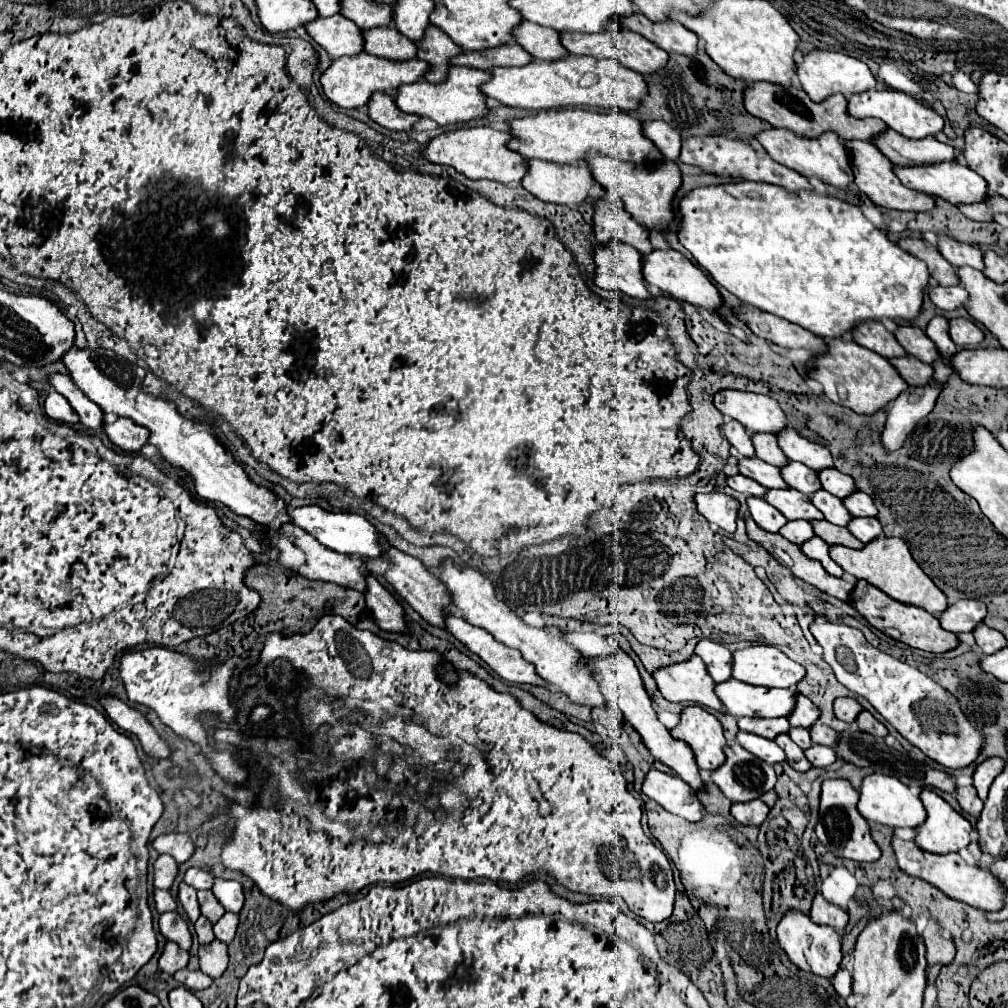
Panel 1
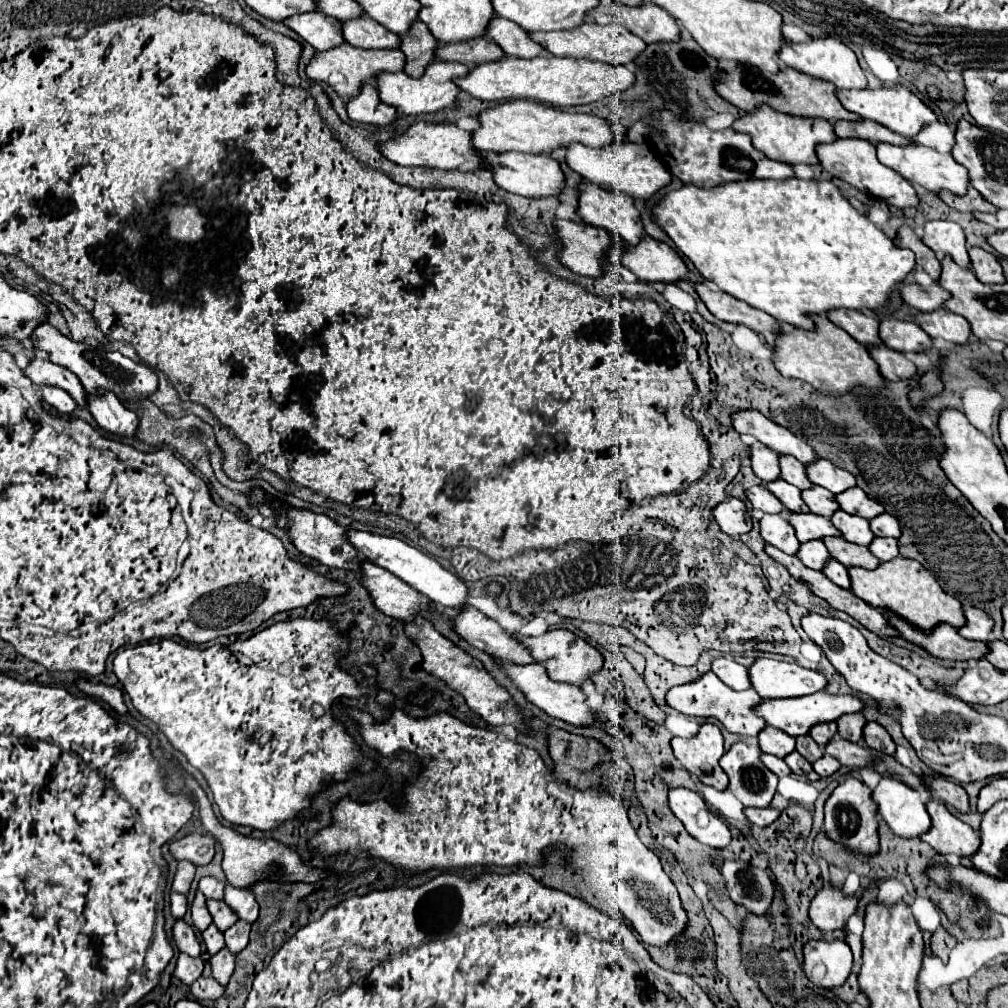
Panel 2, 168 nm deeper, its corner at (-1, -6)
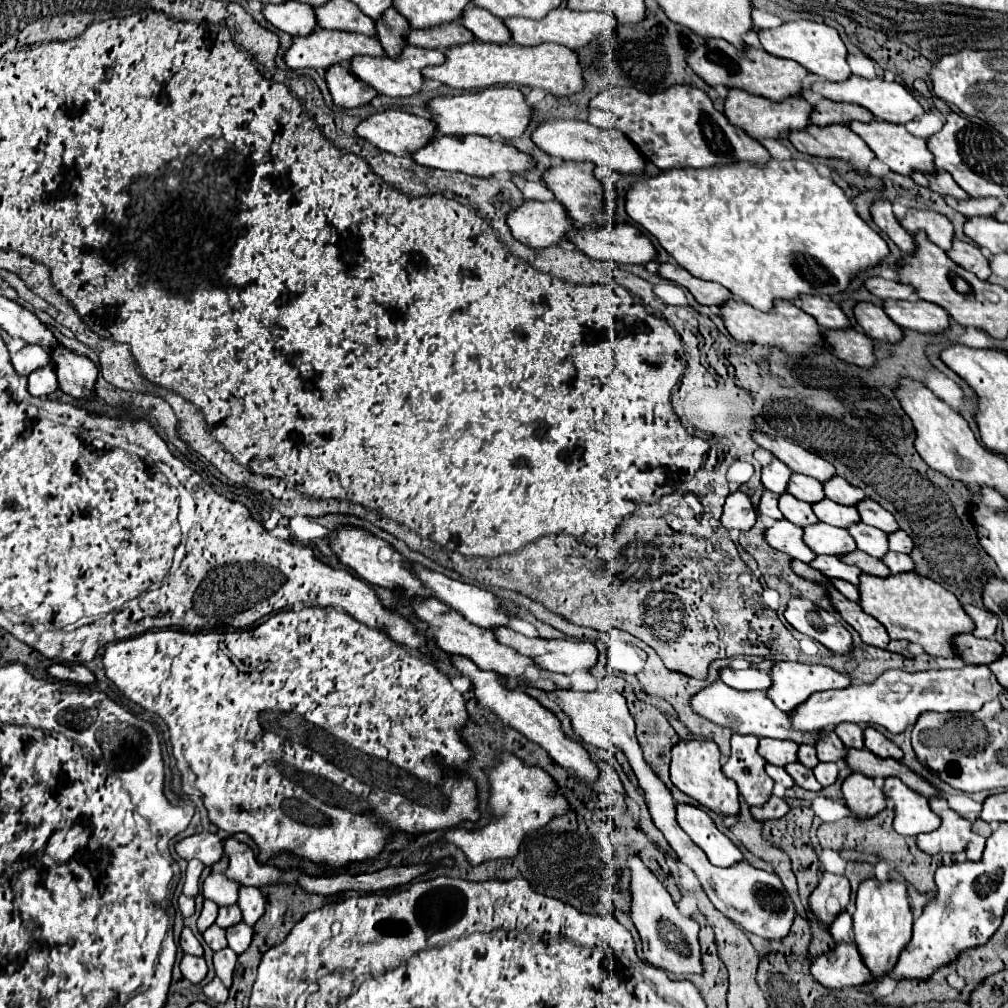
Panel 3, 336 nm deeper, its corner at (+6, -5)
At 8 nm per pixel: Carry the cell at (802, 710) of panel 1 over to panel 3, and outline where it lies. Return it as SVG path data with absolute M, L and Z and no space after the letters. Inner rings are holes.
M835 732L827 734L827 742L819 742L819 746L815 748L821 762L845 762L847 748L843 746L843 742L839 742Z

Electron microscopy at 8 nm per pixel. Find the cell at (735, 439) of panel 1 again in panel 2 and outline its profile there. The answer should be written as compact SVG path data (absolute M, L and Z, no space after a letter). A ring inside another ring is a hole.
M758 441L750 445L750 463L752 463L752 471L762 481L774 481L780 477L778 453L770 451L766 445L762 445Z

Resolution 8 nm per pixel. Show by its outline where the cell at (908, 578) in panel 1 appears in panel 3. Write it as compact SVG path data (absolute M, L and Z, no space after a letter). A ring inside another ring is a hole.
M861 574L861 608L879 620L891 638L909 640L919 644L933 658L959 658L953 638L975 628L973 620L965 614L961 602L943 586L919 576L919 574L893 574L891 578L875 578Z

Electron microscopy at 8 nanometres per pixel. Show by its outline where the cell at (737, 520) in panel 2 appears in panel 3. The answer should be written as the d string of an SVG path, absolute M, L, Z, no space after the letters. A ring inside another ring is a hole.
M733 492L727 496L721 522L727 530L749 530L753 528L757 510L751 504L751 498L743 492Z

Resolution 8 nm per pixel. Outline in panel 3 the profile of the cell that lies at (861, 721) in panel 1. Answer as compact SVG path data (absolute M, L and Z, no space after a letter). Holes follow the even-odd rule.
M875 728L865 730L865 748L871 750L879 758L893 758L893 760L903 758L903 752L889 738L885 738L881 732L877 732Z

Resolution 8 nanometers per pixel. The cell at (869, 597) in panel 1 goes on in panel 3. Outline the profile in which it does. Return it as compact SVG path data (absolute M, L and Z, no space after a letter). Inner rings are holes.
M973 634L955 636L955 646L965 664L991 664L1003 656L1001 642L975 638Z

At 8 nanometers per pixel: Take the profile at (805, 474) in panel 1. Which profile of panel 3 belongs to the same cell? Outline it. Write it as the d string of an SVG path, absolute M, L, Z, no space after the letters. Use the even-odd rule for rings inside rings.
M825 498L823 502L817 502L813 506L813 512L815 512L815 516L821 522L831 524L831 526L837 526L837 528L849 528L851 524L861 522L861 516L859 516L859 512L855 508L849 508L849 506L831 502L829 498Z

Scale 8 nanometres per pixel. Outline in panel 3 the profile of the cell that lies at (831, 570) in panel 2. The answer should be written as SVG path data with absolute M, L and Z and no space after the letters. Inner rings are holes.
M831 580L833 582L833 586L845 596L845 598L849 598L849 600L853 600L853 602L859 602L859 590L855 588L855 586L851 586L849 582L839 582L839 580Z

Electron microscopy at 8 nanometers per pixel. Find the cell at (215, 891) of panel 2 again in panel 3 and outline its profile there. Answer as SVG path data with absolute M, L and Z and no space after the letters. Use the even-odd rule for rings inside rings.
M211 874L203 884L203 896L207 900L217 902L219 906L233 906L237 904L241 884L229 880L225 874Z

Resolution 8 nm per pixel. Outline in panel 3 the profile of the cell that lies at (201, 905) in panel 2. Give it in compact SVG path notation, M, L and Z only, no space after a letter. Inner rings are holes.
M205 900L205 904L203 904L203 912L201 912L199 920L197 920L197 928L199 928L199 932L205 932L205 930L215 922L215 918L217 918L217 910L219 910L219 906L215 906L215 902Z

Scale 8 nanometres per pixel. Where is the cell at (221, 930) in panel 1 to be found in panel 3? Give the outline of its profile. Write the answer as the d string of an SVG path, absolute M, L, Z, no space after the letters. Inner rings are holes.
M239 922L227 930L227 940L231 950L235 950L237 954L243 954L253 940L253 928L247 926L245 922Z

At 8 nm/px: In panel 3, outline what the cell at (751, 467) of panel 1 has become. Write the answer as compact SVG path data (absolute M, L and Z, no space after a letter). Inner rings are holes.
M781 494L781 496L779 496L779 510L783 512L783 516L785 516L789 522L793 522L793 524L797 524L797 526L801 526L801 528L819 522L817 516L815 516L813 510L811 510L811 504L799 502L799 500L791 498L791 494Z

